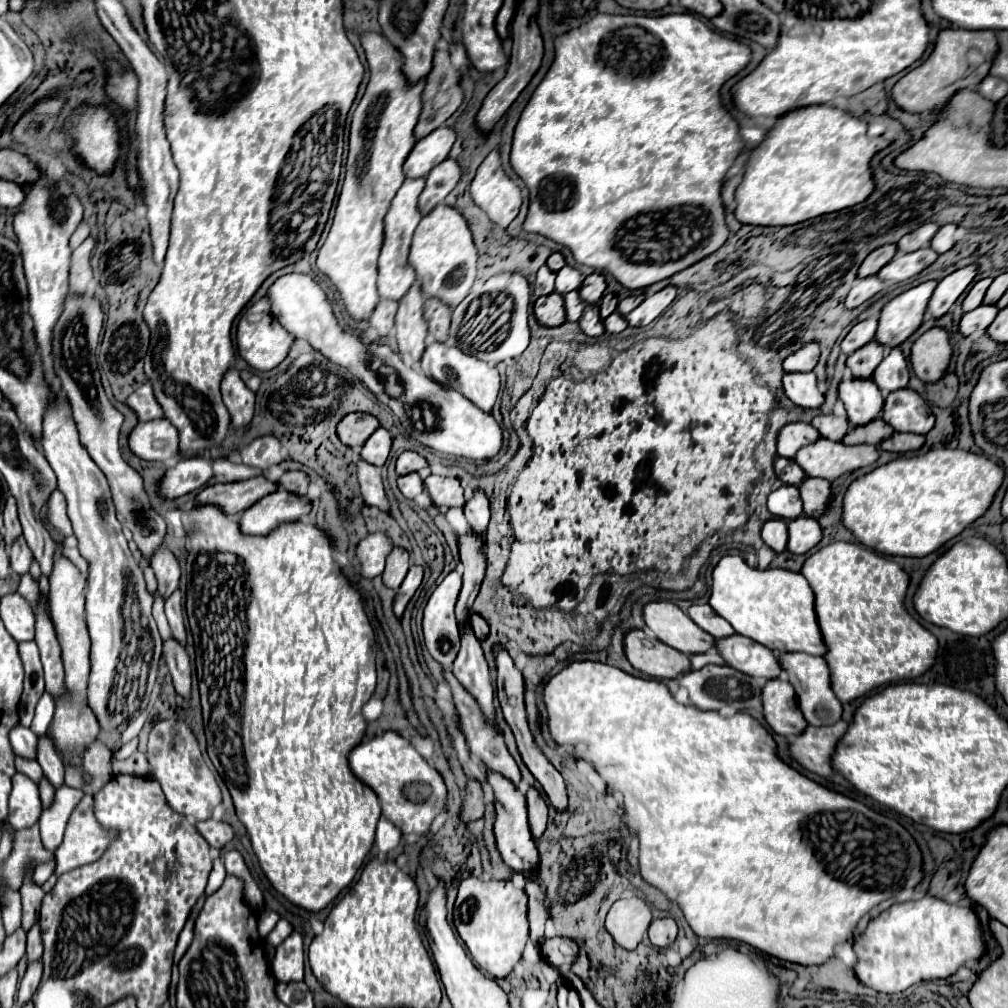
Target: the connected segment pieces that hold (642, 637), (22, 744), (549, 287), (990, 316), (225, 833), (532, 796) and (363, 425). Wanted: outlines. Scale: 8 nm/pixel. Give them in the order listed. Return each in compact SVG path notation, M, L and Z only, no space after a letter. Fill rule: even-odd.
M630 629L624 635L624 655L634 669L658 679L674 679L690 669L686 655L648 637L642 629Z
M20 723L14 725L14 729L10 731L10 743L12 743L16 755L34 757L36 737L34 737L34 733L32 733L30 727L24 727L24 725L20 725Z
M542 265L536 273L536 281L534 281L534 295L540 297L540 295L548 295L554 291L554 279L556 279L556 273L550 271L546 265Z
M980 305L970 313L964 313L960 321L960 333L962 335L972 335L976 329L986 329L998 315L996 305Z
M206 819L206 821L196 823L196 829L208 841L208 845L218 849L218 851L222 851L224 845L230 843L232 837L234 837L234 831L232 831L232 827L228 823L214 821L214 819Z
M528 789L526 799L528 799L528 823L530 823L530 831L532 831L534 841L538 841L538 837L542 837L544 831L546 831L548 805L546 805L546 801L540 797L540 793L536 789Z
M350 413L338 423L338 437L348 447L362 447L364 441L378 429L376 417L368 413Z

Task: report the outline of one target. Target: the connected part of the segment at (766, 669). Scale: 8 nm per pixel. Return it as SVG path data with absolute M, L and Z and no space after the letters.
M734 633L730 637L720 637L716 639L714 649L718 651L718 655L722 655L728 667L740 669L740 673L762 679L780 677L780 667L774 651L744 635Z

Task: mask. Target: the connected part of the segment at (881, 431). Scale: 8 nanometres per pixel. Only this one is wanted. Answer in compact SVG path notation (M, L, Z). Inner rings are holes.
M876 417L874 421L870 421L870 425L852 427L842 441L846 445L858 445L858 443L876 445L876 443L884 441L886 437L890 437L892 433L894 433L894 429L890 429L890 425L886 425L886 421L882 417Z

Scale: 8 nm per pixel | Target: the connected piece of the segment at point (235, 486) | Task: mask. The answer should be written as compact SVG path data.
M256 475L246 481L208 485L198 493L196 505L216 505L226 515L236 515L238 511L252 507L256 501L274 493L276 489L278 483L268 481L264 475Z

